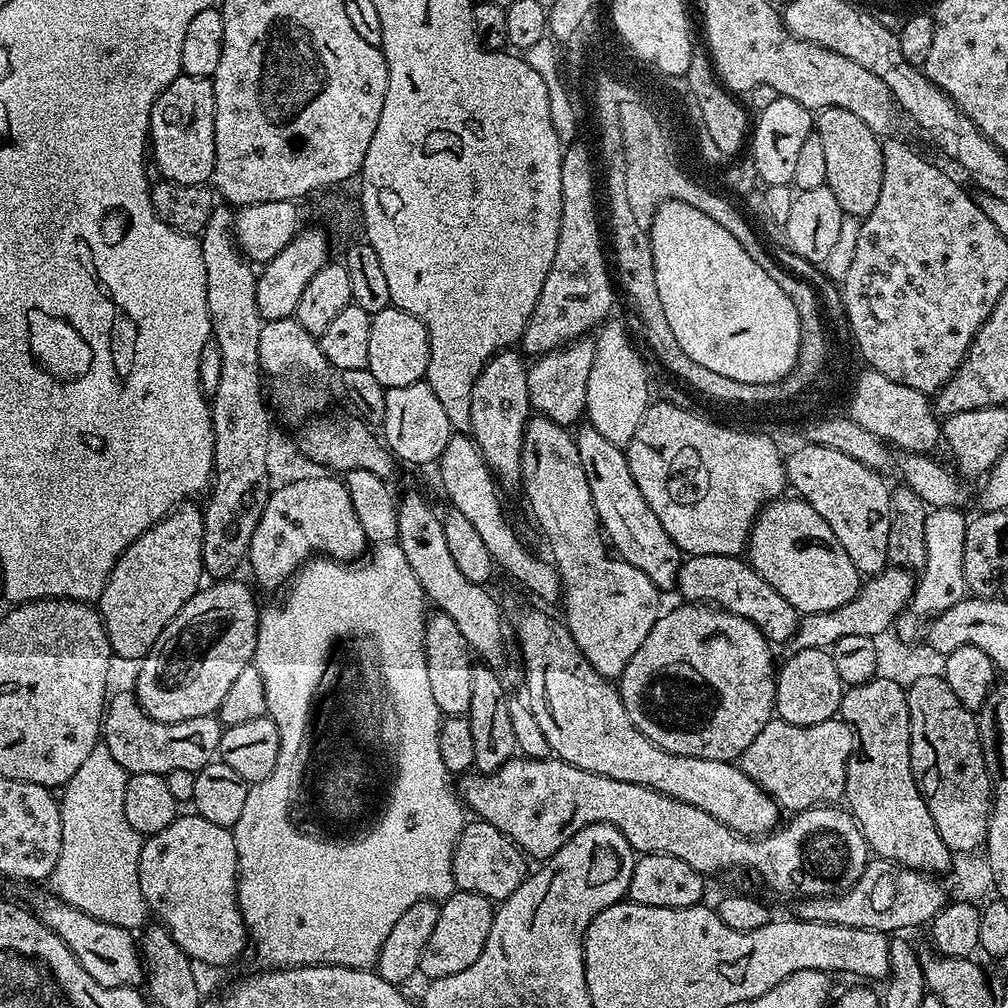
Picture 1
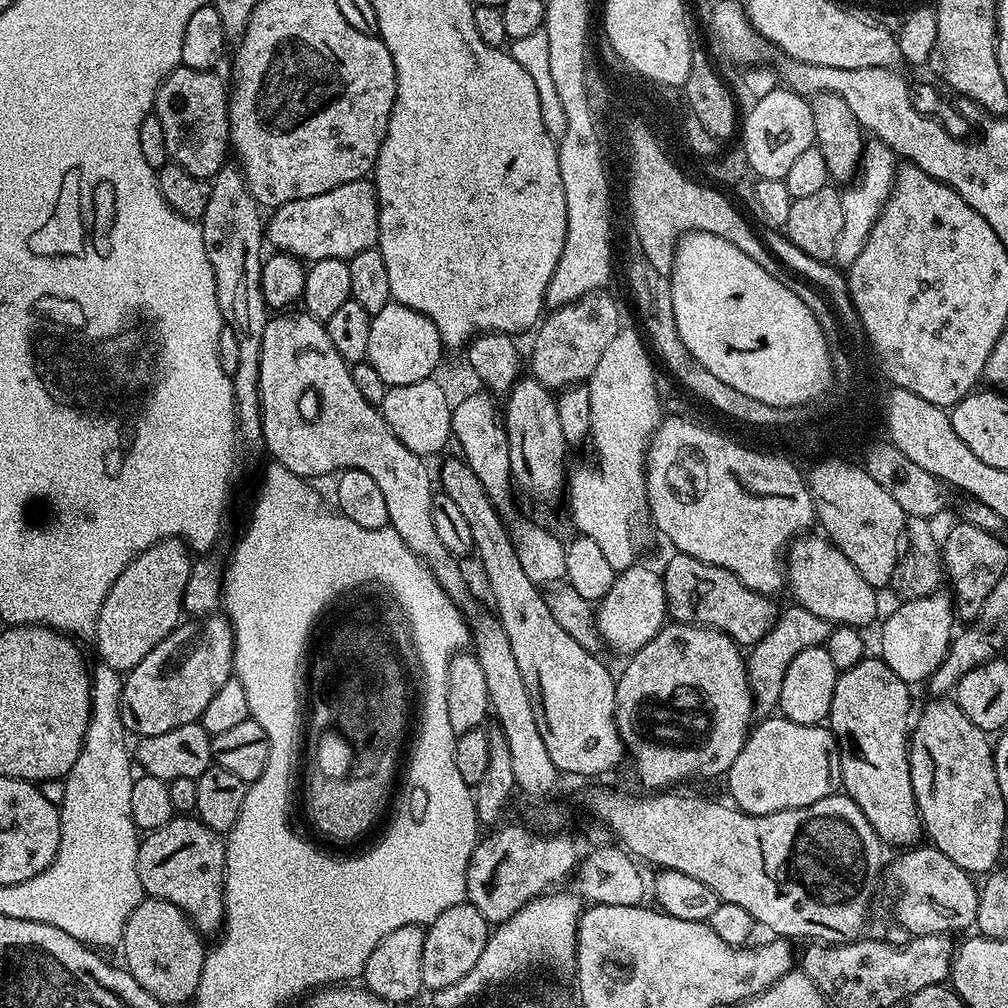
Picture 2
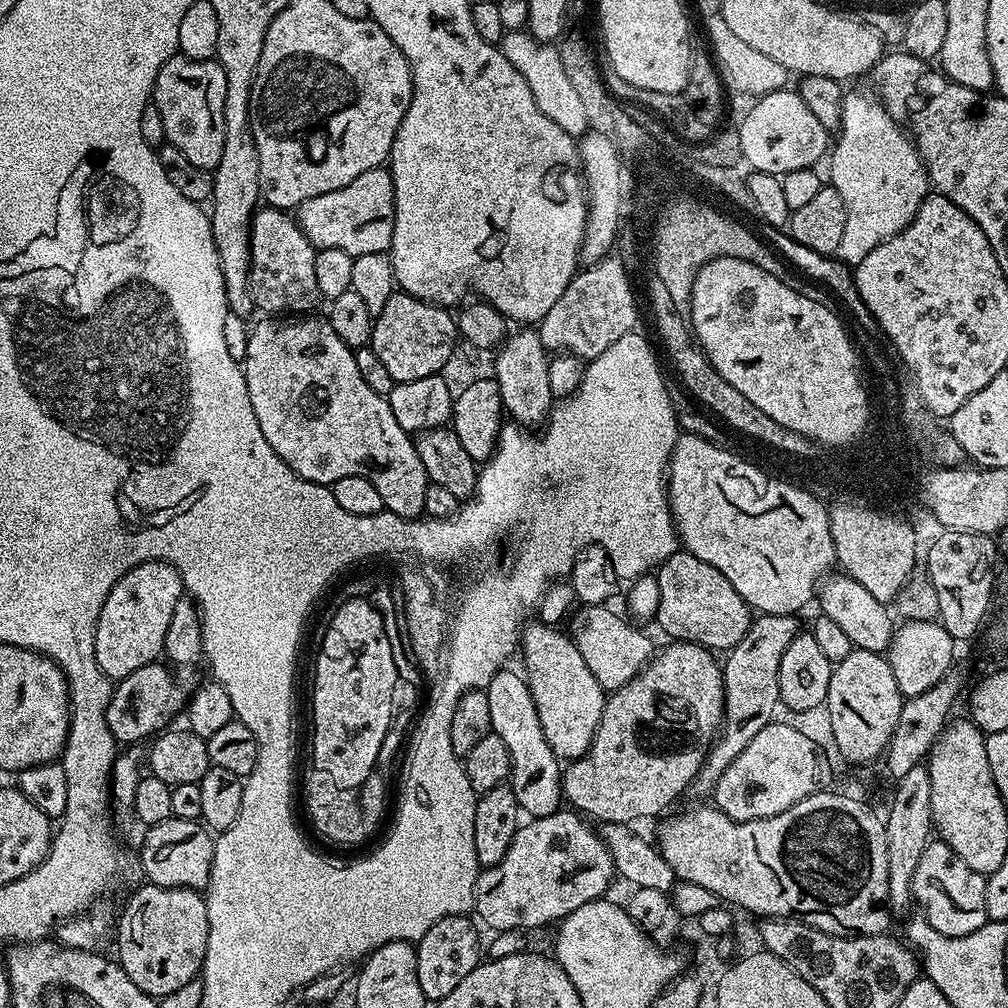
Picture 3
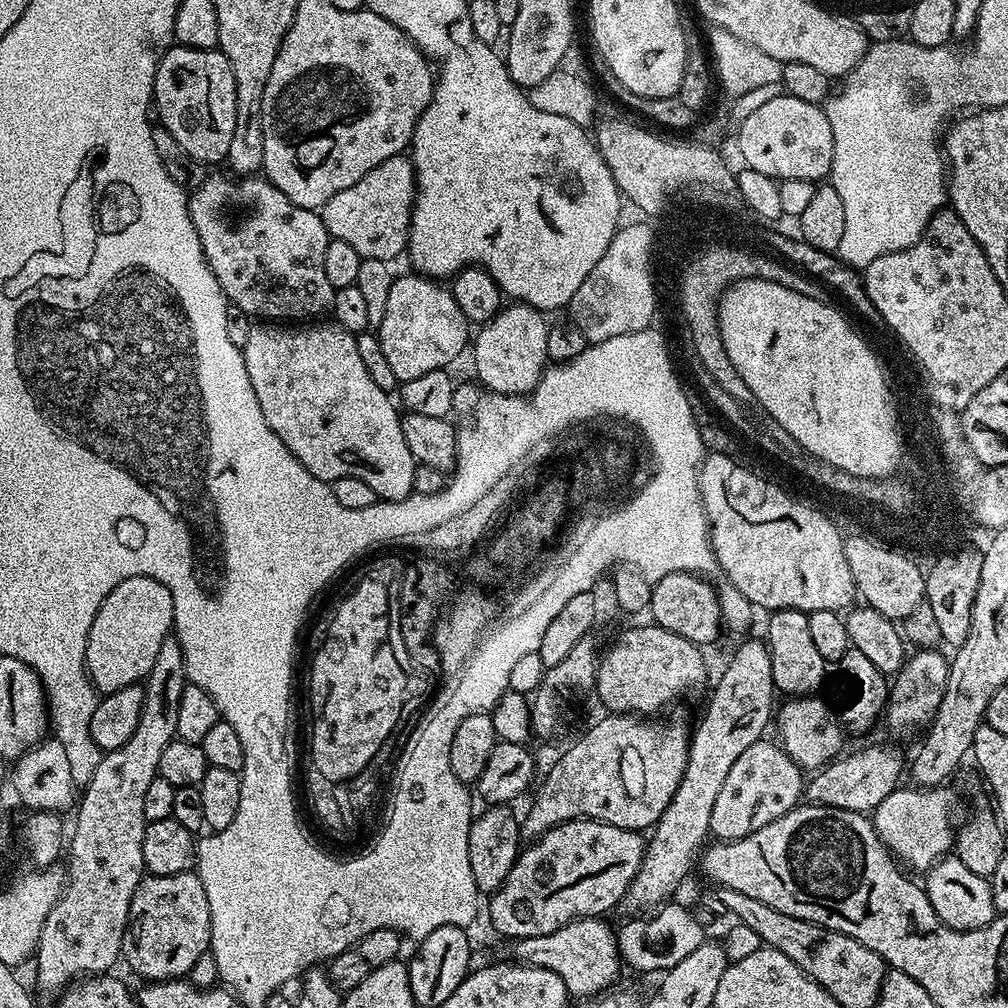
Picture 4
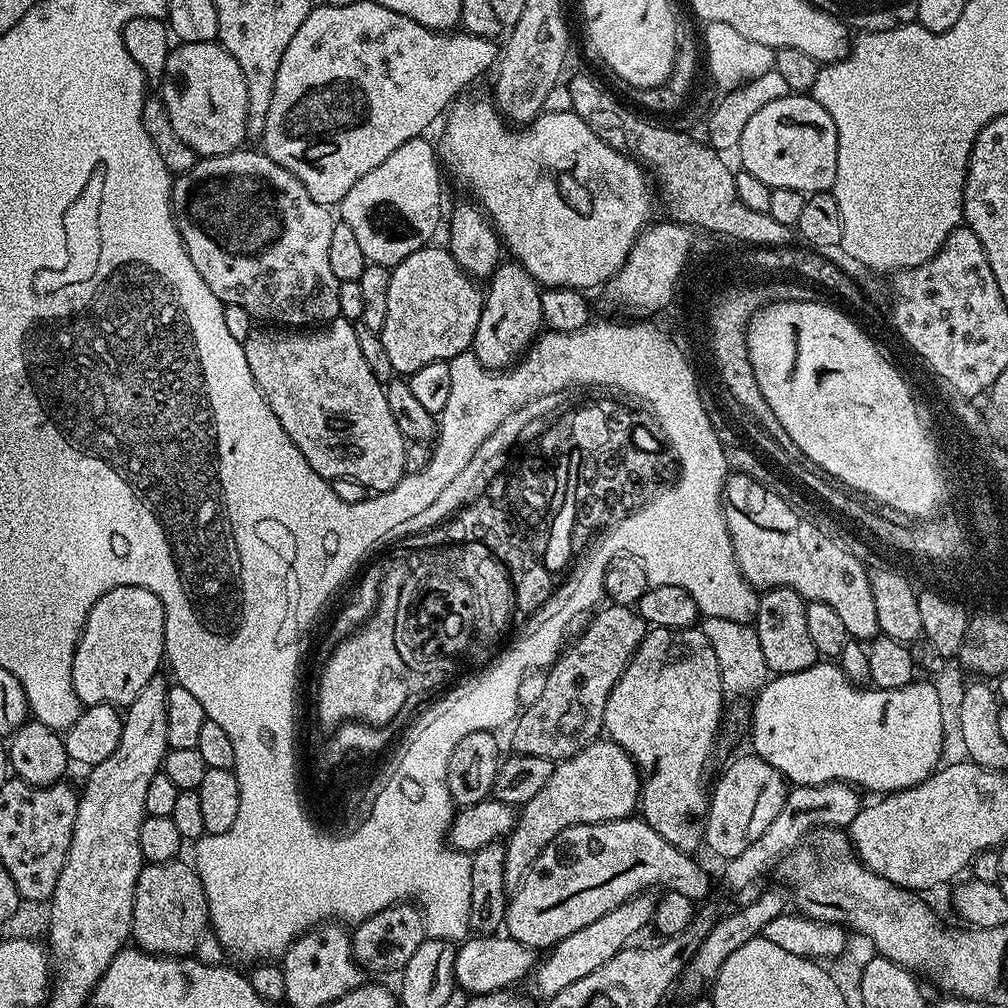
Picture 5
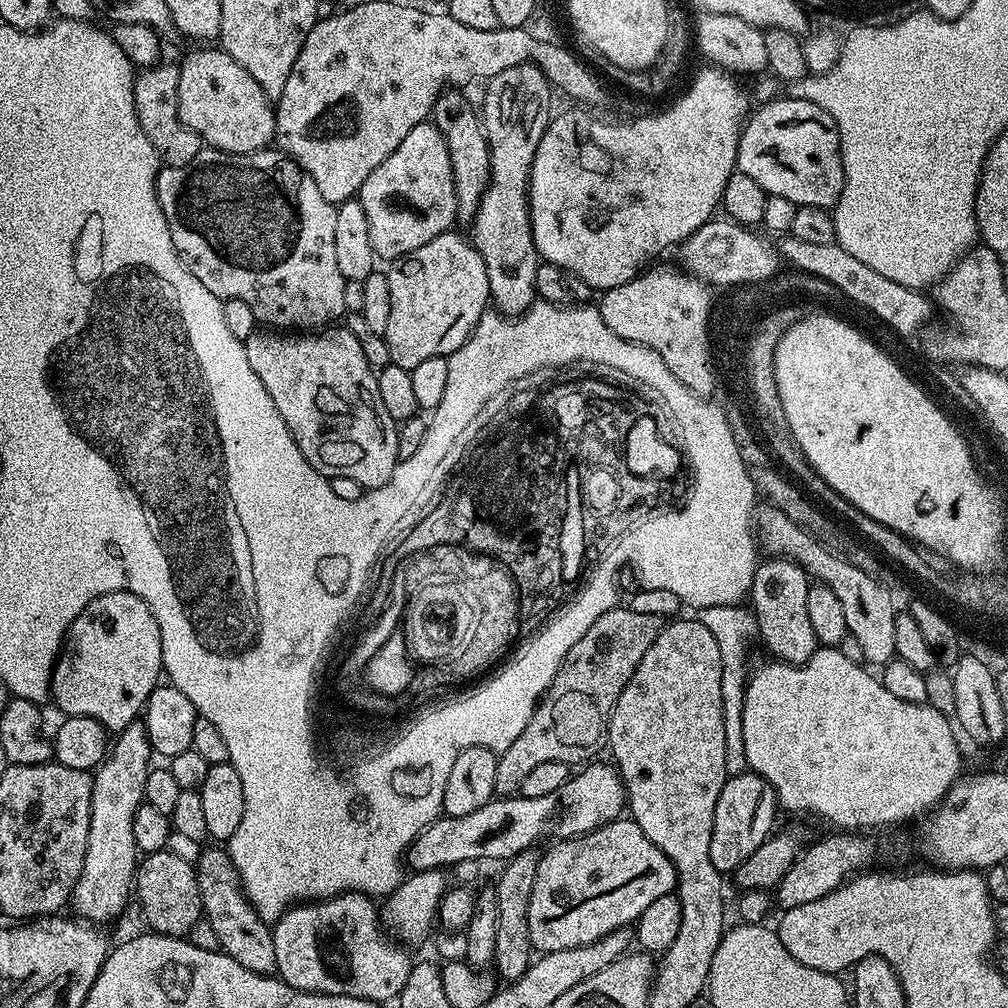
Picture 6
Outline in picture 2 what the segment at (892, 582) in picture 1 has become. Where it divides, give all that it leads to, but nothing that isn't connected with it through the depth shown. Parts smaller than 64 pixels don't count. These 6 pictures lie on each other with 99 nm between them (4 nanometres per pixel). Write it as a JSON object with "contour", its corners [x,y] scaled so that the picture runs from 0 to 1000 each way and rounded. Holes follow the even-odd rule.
{"contour":[[[785,601],[773,608],[768,621],[753,637],[745,640],[740,651],[742,680],[746,682],[748,702],[755,711],[761,712],[771,705],[776,688],[776,673],[780,673],[780,661],[796,649],[796,645],[814,642],[825,628],[826,620],[812,609],[793,601]],[[746,647],[746,648],[745,648]],[[755,706],[755,707],[754,707]]]}

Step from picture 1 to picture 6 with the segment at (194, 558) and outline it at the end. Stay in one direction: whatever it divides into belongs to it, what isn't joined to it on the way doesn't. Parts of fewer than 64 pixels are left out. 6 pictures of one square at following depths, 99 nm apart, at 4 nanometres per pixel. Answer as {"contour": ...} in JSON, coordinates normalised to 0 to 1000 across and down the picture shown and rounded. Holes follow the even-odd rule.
{"contour":[[[106,587],[97,593],[93,593],[89,597],[89,601],[85,601],[85,605],[81,605],[81,609],[77,609],[77,613],[73,613],[73,617],[67,622],[67,629],[63,641],[60,644],[57,657],[52,662],[52,686],[50,688],[50,694],[51,697],[56,697],[63,705],[63,709],[64,711],[84,710],[85,712],[93,712],[101,721],[107,723],[108,727],[117,728],[125,720],[136,717],[140,713],[143,705],[143,697],[149,692],[149,688],[155,684],[156,679],[160,678],[162,662],[163,654],[161,653],[159,622],[153,613],[151,602],[141,592],[134,591],[128,587]]]}

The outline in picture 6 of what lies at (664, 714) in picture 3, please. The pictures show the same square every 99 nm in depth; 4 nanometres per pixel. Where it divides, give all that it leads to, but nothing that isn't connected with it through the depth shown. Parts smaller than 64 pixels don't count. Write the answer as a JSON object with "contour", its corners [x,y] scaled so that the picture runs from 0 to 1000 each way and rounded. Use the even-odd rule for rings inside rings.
{"contour":[[[532,843],[516,845],[497,860],[500,862],[497,863],[496,870],[490,874],[494,891],[494,924],[490,931],[490,960],[495,971],[500,974],[518,970],[518,966],[530,951],[530,941],[526,935],[524,904],[526,903],[526,887],[530,883],[530,871],[534,867],[536,851],[537,846]]]}

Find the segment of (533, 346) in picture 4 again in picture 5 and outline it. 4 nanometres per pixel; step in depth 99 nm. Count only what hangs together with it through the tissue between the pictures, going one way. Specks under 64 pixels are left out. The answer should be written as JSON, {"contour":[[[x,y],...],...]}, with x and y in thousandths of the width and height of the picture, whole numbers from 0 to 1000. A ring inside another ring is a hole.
{"contour":[[[497,260],[493,263],[491,272],[482,282],[478,315],[474,315],[474,327],[470,331],[466,346],[480,365],[507,366],[527,345],[540,321],[537,289],[537,283],[516,262]]]}

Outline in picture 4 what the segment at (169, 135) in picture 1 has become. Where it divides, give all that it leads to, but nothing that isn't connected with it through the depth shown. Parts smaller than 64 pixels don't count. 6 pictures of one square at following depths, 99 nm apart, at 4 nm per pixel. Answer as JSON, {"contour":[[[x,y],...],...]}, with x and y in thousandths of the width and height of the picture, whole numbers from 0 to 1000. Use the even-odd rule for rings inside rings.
{"contour":[[[171,46],[166,49],[158,57],[155,65],[155,80],[151,86],[153,96],[153,111],[159,114],[158,122],[165,129],[169,129],[169,133],[173,133],[177,145],[181,145],[181,149],[185,149],[185,153],[188,153],[188,157],[198,159],[203,165],[211,165],[217,161],[225,160],[226,150],[228,149],[228,136],[232,134],[232,117],[234,116],[234,82],[232,81],[232,69],[228,69],[228,62],[223,58],[222,53],[214,48],[185,48],[182,46]]]}

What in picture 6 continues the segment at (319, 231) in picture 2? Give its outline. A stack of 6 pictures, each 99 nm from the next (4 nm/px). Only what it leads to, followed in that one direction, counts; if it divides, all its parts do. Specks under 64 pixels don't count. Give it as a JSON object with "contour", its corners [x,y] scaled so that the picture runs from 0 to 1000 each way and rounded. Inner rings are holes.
{"contour":[[[422,121],[411,125],[395,141],[395,149],[359,181],[355,197],[359,208],[363,208],[367,244],[378,259],[392,260],[445,229],[453,221],[450,173],[442,141],[432,123]]]}

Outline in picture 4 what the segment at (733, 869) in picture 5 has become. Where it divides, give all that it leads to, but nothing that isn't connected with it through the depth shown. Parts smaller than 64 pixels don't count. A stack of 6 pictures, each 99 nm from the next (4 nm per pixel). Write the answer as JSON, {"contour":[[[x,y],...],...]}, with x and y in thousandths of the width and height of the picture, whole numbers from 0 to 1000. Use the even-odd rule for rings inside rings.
{"contour":[[[861,740],[830,751],[813,763],[799,779],[799,791],[805,796],[824,802],[847,804],[858,808],[868,805],[894,777],[893,769],[899,766],[899,750],[889,742]]]}

